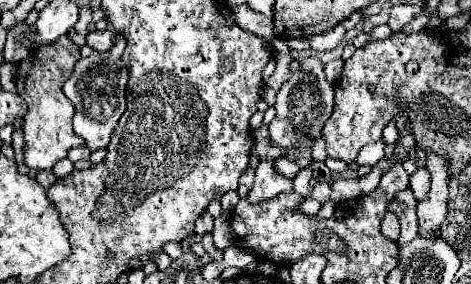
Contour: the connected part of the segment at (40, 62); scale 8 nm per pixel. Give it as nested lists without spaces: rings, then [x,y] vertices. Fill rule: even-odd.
[[[61,36],[55,44],[41,46],[39,50],[33,52],[33,58],[27,58],[17,66],[17,92],[27,102],[29,108],[23,120],[23,132],[25,132],[23,158],[25,164],[33,170],[51,170],[53,164],[65,158],[71,148],[85,144],[73,132],[71,126],[75,108],[61,92],[61,86],[71,76],[73,64],[77,60],[79,60],[79,46],[73,44],[67,36]]]

